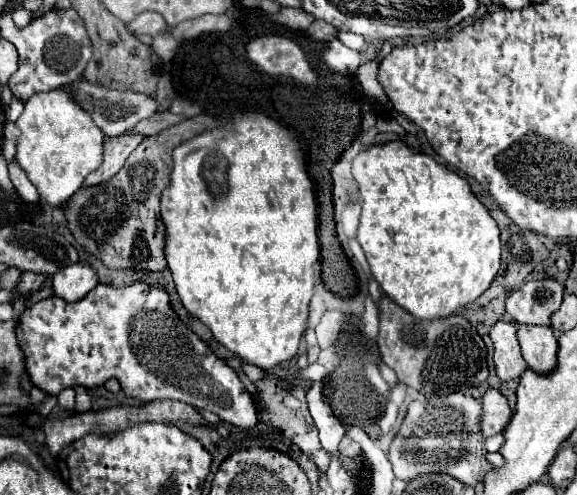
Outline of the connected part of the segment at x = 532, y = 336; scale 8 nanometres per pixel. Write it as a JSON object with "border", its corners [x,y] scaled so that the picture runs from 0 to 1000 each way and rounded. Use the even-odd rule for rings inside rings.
{"border":[[[899,659],[896,679],[917,747],[948,760],[965,743],[969,695],[951,659]]]}

